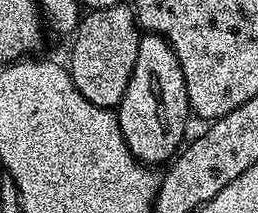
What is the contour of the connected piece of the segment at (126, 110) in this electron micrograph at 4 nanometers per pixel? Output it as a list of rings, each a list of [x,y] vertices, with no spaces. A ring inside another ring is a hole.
[[[148,32],[142,33],[140,37],[134,71],[115,113],[123,140],[137,161],[165,164],[182,149],[186,141],[185,125],[191,119],[187,84],[183,80],[183,68],[169,41]]]

